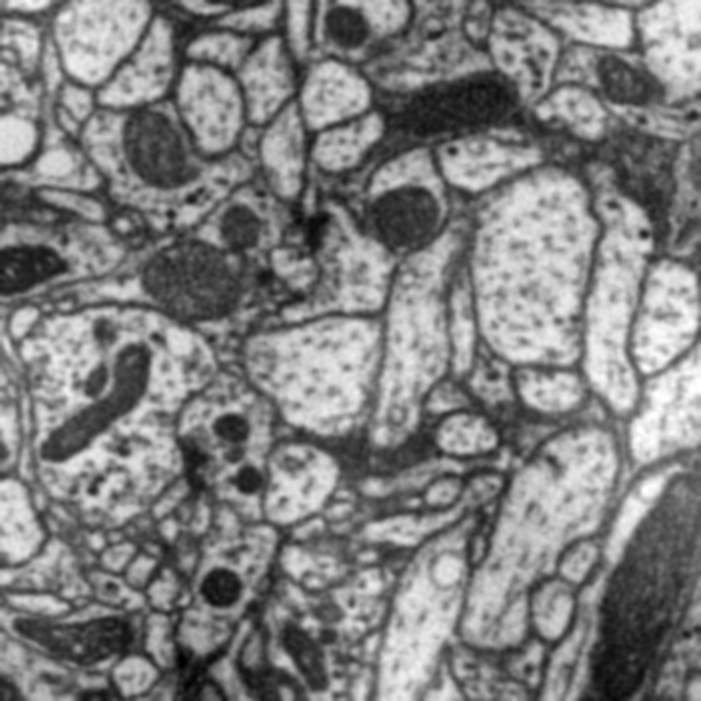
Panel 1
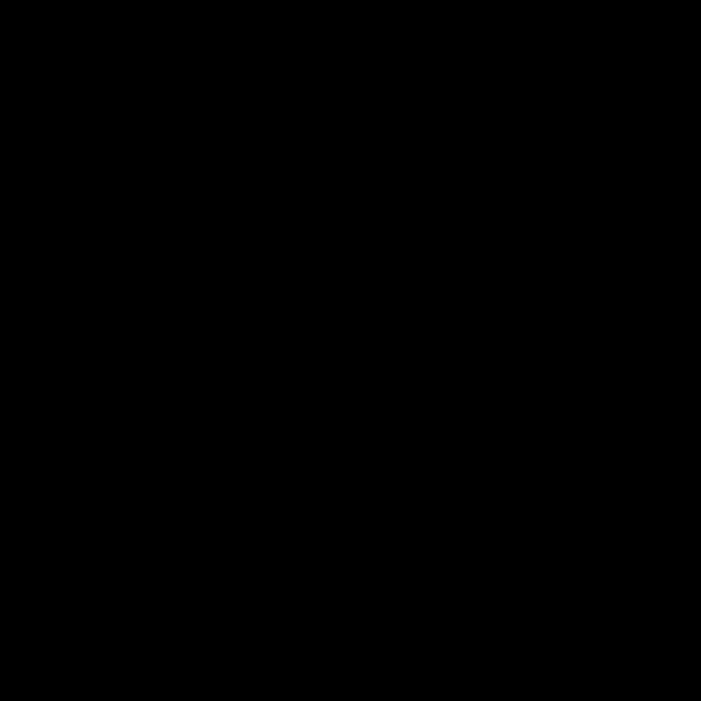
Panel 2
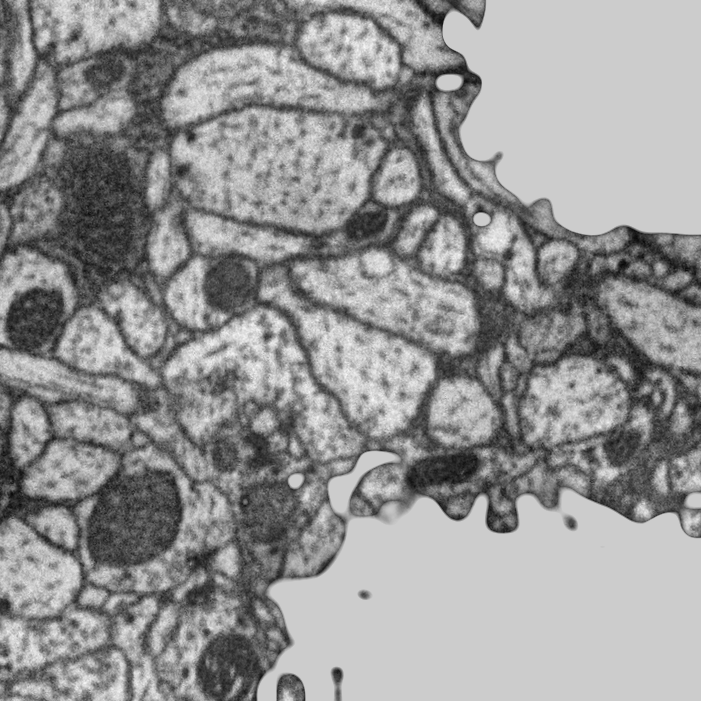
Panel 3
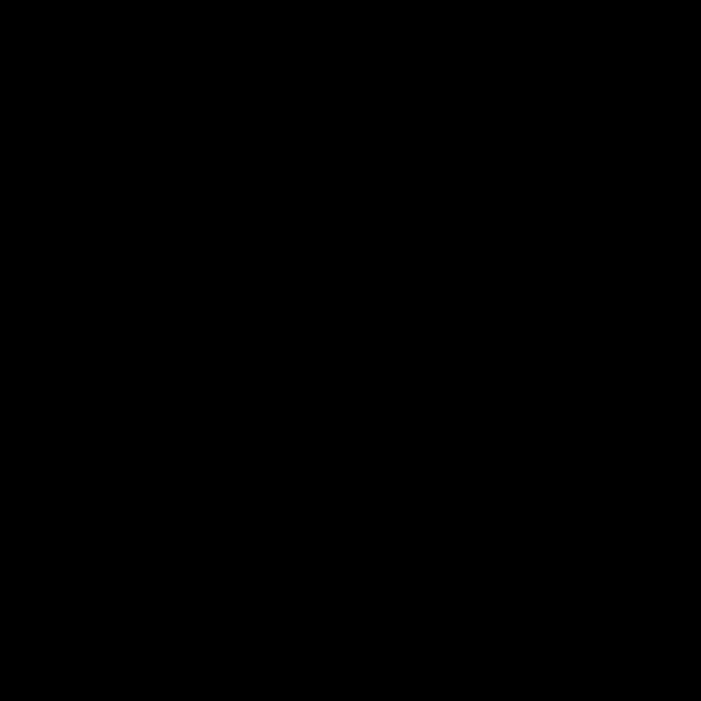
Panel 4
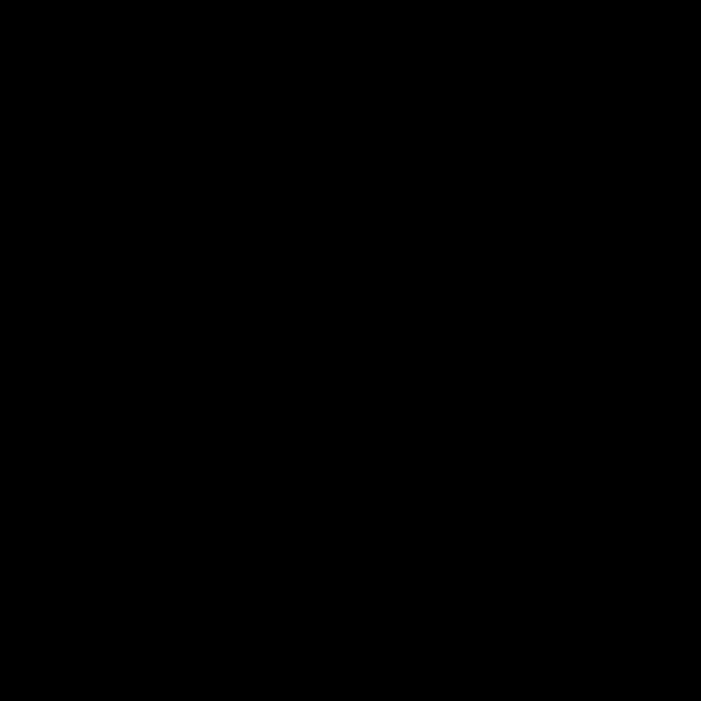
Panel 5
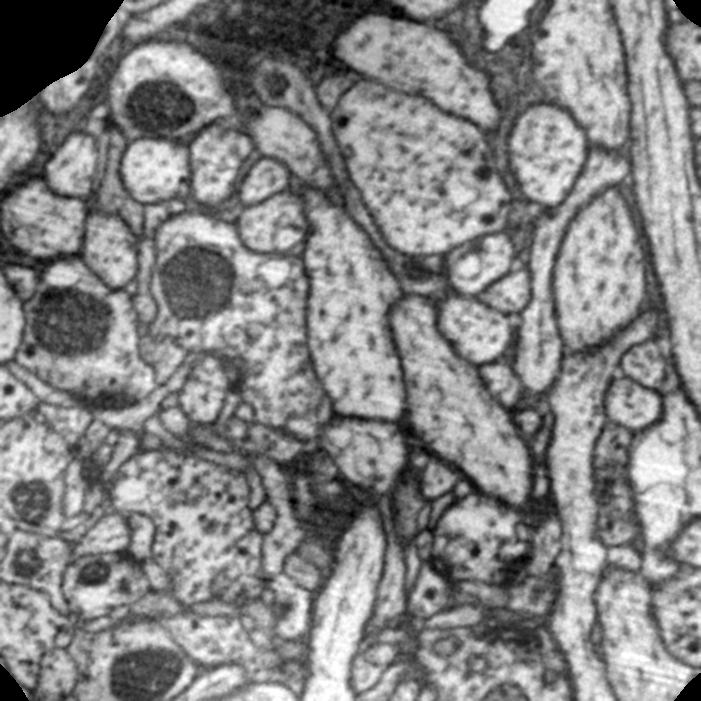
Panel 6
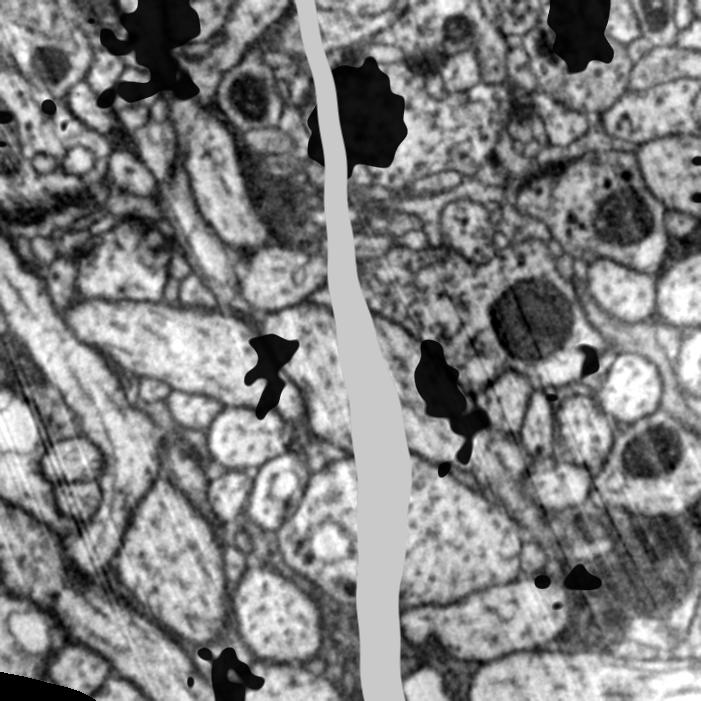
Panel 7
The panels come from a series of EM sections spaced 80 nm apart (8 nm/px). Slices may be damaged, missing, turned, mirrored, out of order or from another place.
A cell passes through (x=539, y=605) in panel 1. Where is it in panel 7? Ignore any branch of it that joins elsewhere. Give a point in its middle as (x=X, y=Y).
(x=73, y=460)

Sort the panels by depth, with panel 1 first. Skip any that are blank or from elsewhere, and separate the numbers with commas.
1, 3, 6, 7

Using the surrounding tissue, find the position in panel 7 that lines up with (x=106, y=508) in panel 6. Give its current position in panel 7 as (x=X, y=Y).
(x=484, y=83)

